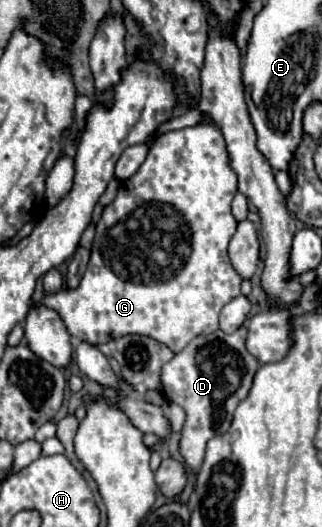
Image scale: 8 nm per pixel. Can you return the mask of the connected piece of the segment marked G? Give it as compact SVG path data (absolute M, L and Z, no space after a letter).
M207 119L195 127L185 127L181 131L169 131L169 133L163 133L155 139L155 143L151 145L149 153L147 153L147 159L143 161L143 165L139 167L139 171L125 183L121 183L119 187L119 193L115 197L115 201L111 205L105 207L103 211L103 219L97 223L97 233L95 233L95 241L93 241L93 249L91 249L91 259L89 259L89 267L85 271L85 275L81 277L79 285L75 289L61 289L57 293L49 293L47 297L41 299L41 305L49 307L49 309L55 309L63 323L67 325L69 333L75 337L75 339L81 339L81 341L89 341L93 345L101 345L101 343L107 343L107 341L113 341L113 339L119 339L123 335L145 335L145 337L151 337L159 343L165 343L173 353L179 353L187 347L187 343L203 333L215 333L219 329L219 311L225 303L229 303L233 297L241 295L241 277L235 273L229 257L227 257L227 247L229 247L229 241L231 237L235 235L235 229L237 229L237 221L231 213L231 201L237 193L237 177L235 177L235 171L231 169L229 165L229 153L227 153L227 147L225 147L225 141L223 141L223 135L221 131L217 129L217 125Z

